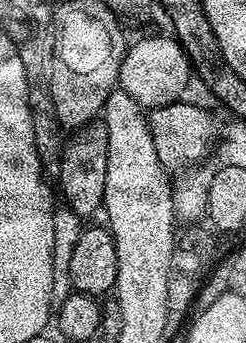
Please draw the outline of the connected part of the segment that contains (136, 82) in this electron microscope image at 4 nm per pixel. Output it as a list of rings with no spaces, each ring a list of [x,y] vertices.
[[[153,34],[150,38],[141,38],[130,45],[121,59],[117,70],[119,89],[127,92],[131,100],[135,100],[143,108],[154,110],[172,102],[182,101],[185,89],[191,78],[191,63],[181,43],[176,37],[164,38],[161,34]]]

